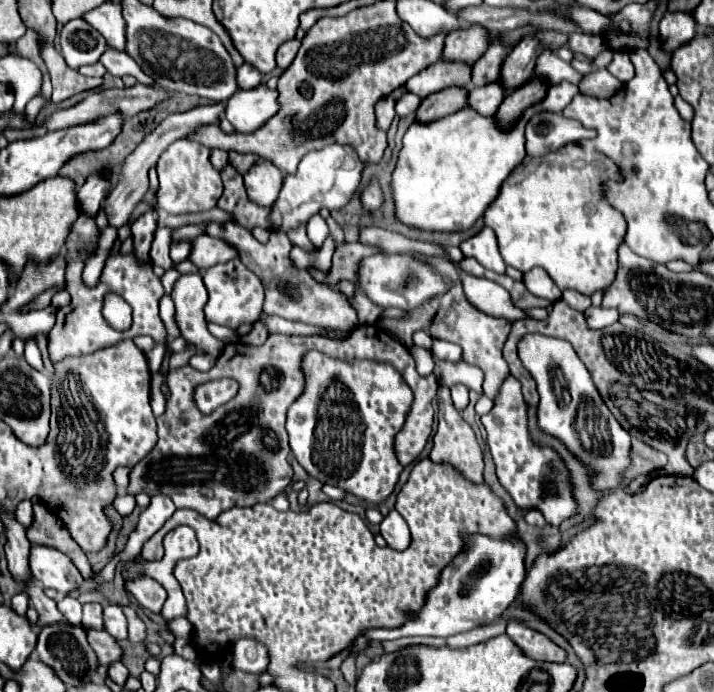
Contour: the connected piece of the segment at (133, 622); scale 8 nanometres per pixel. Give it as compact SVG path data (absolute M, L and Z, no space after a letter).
M123 606L123 613L129 619L129 641L131 643L145 643L147 633L145 633L145 623L143 619L135 613L135 609L130 606Z

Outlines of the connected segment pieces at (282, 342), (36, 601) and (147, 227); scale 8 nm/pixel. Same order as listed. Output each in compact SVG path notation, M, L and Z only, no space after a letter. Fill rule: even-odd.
M373 325L355 327L345 341L329 341L323 337L295 337L269 335L265 345L229 343L225 345L215 367L207 373L191 365L169 371L169 399L167 411L157 417L159 441L133 469L127 493L163 493L173 499L179 509L195 509L205 517L217 517L231 507L249 507L255 503L269 503L275 495L285 491L293 481L293 469L287 461L289 439L285 431L285 413L289 405L303 393L305 377L301 371L303 353L317 349L335 359L371 359L391 363L415 393L413 407L407 415L405 427L397 433L395 453L401 465L413 463L423 451L433 425L433 397L437 395L437 379L433 375L415 377L415 361L411 353L391 337L387 331ZM217 377L233 377L239 383L237 395L223 407L205 415L195 405L195 387ZM277 451L285 451L285 461L277 461Z
M31 579L31 581L27 583L27 589L25 589L25 591L27 591L27 595L31 597L31 603L35 605L37 613L39 613L39 627L41 627L41 625L55 623L55 621L63 621L63 615L57 611L55 601L49 599L49 597L43 593L41 585L39 585L35 579Z
M149 209L145 215L141 215L139 219L135 219L131 223L133 241L135 241L135 253L139 253L139 257L149 259L147 249L151 247L151 237L153 237L155 229L157 229L157 209Z

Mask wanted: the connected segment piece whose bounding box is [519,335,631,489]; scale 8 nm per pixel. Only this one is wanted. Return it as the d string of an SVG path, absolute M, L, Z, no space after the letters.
M527 335L519 341L519 357L531 377L537 381L539 401L539 427L545 433L559 437L575 455L587 463L593 473L595 489L613 489L621 481L621 473L629 467L631 437L607 409L599 395L591 373L577 357L575 349L563 339L545 335Z

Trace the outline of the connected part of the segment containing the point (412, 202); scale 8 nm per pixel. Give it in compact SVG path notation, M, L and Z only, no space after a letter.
M561 81L559 85L553 85L547 91L545 99L526 109L507 131L499 127L495 115L483 117L471 107L463 107L431 123L415 121L403 137L403 149L399 153L399 161L393 171L393 197L397 205L397 217L411 227L419 227L427 231L465 231L469 229L477 219L483 217L487 207L495 201L509 173L525 159L525 126L529 119L535 113L543 113L543 111L561 113L565 105L571 103L577 93L579 93L579 87L569 81Z

